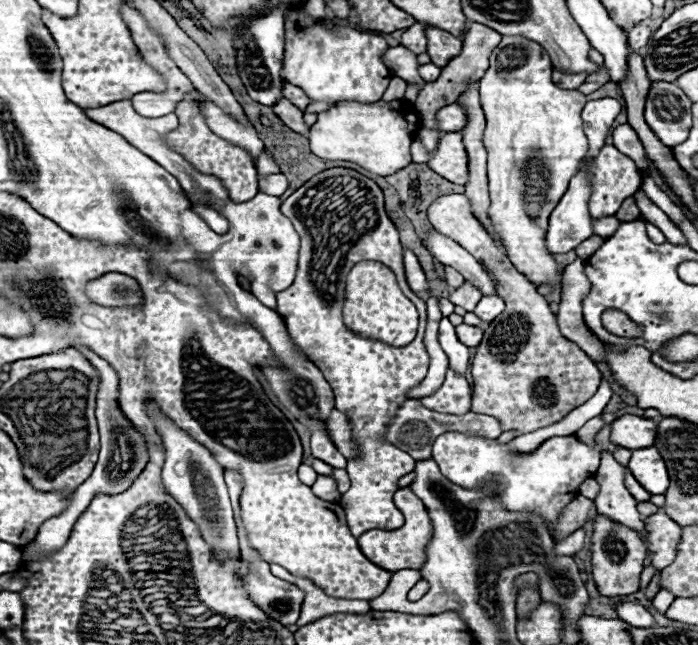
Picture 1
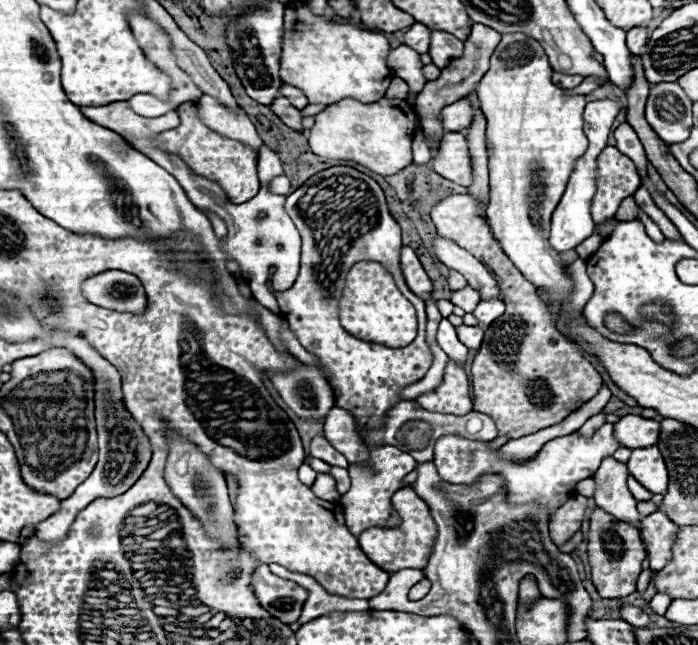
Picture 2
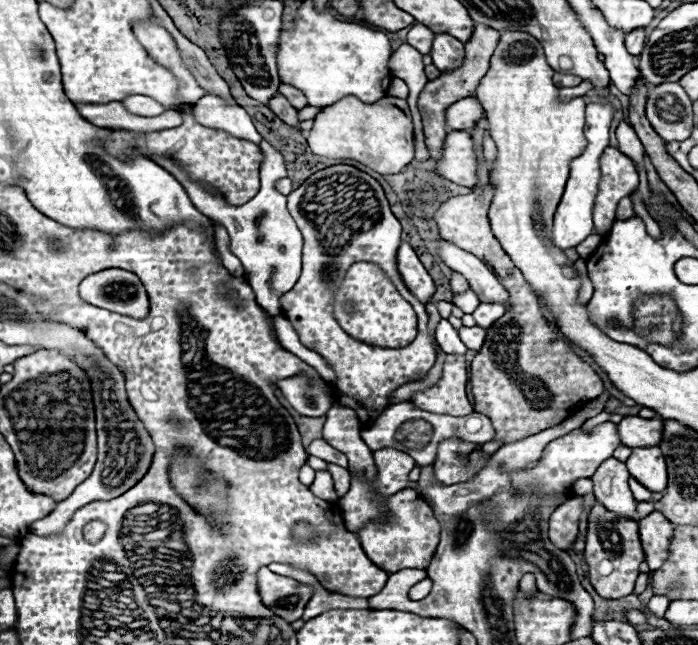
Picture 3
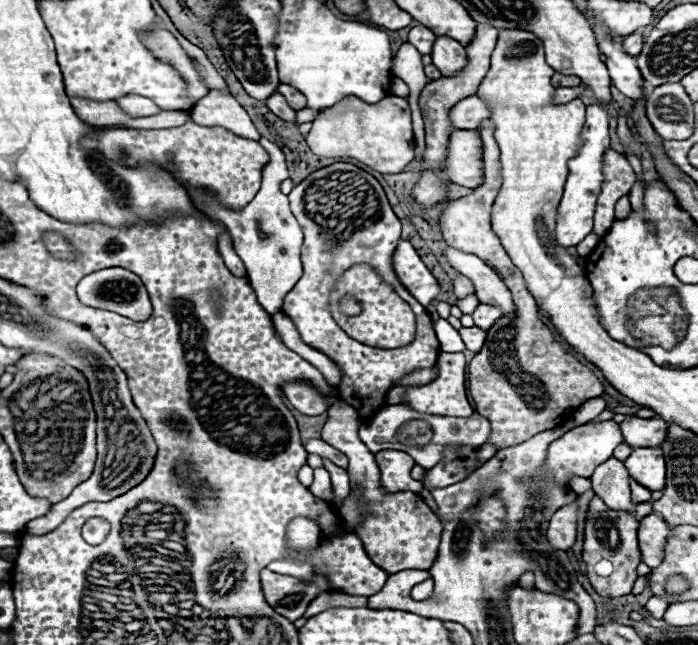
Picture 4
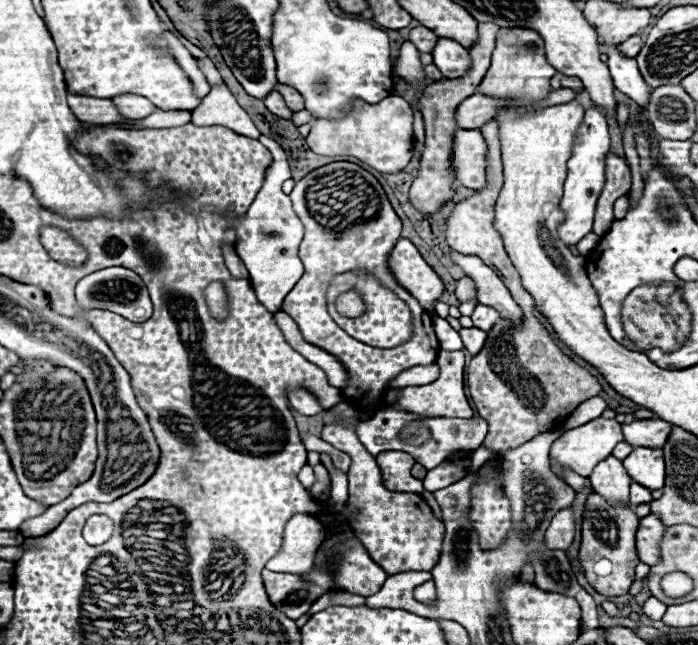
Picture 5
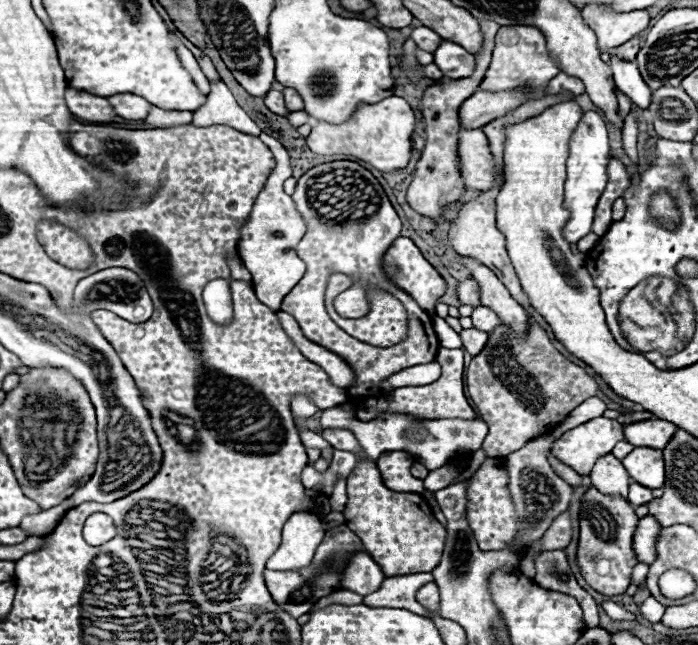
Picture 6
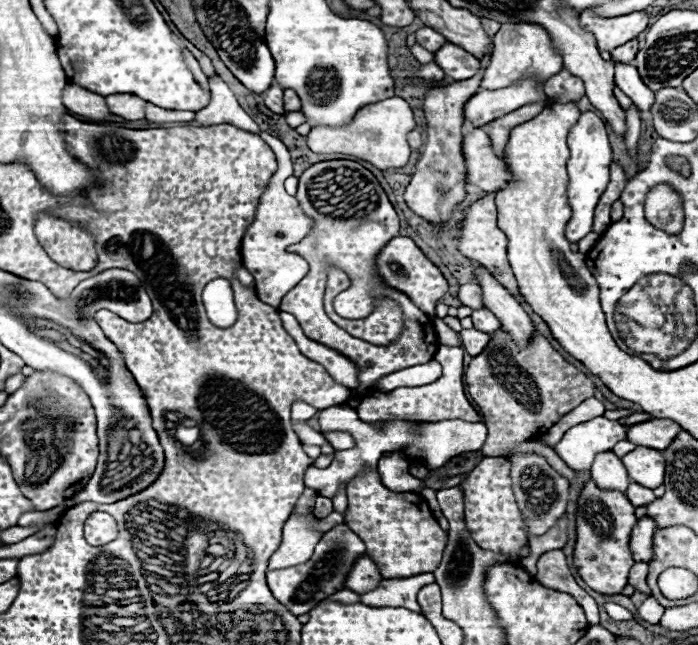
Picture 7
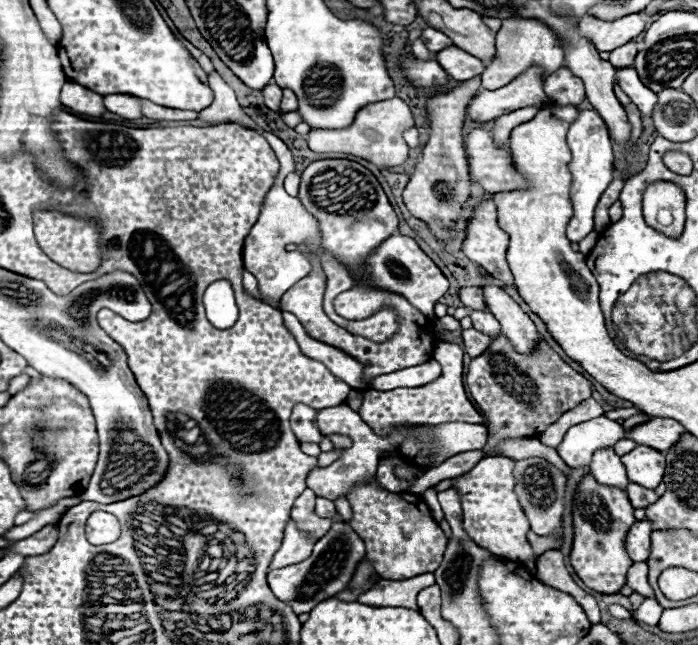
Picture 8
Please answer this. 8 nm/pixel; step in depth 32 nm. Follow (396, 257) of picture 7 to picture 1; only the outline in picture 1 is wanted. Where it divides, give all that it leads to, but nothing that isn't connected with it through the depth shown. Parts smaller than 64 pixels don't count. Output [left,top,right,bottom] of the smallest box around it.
[404,250,428,292]

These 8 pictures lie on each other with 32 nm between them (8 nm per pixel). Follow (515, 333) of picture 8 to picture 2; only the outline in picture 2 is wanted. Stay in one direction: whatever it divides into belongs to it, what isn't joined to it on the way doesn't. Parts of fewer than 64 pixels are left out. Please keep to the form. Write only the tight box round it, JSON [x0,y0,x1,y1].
[432,236,500,298]

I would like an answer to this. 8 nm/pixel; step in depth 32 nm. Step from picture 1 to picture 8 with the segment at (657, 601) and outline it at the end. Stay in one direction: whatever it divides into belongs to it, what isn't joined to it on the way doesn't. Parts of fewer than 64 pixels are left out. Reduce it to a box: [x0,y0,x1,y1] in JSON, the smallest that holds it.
[632,598,664,624]

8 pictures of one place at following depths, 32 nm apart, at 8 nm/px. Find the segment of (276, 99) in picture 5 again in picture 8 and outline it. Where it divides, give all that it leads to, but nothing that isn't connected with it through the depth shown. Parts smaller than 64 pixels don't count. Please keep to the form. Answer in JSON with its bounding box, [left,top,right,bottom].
[264,84,282,112]

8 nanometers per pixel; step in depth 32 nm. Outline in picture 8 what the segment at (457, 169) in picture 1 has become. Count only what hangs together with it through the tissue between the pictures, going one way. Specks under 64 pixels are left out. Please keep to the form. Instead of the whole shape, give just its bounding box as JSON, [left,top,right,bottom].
[466,128,524,194]

